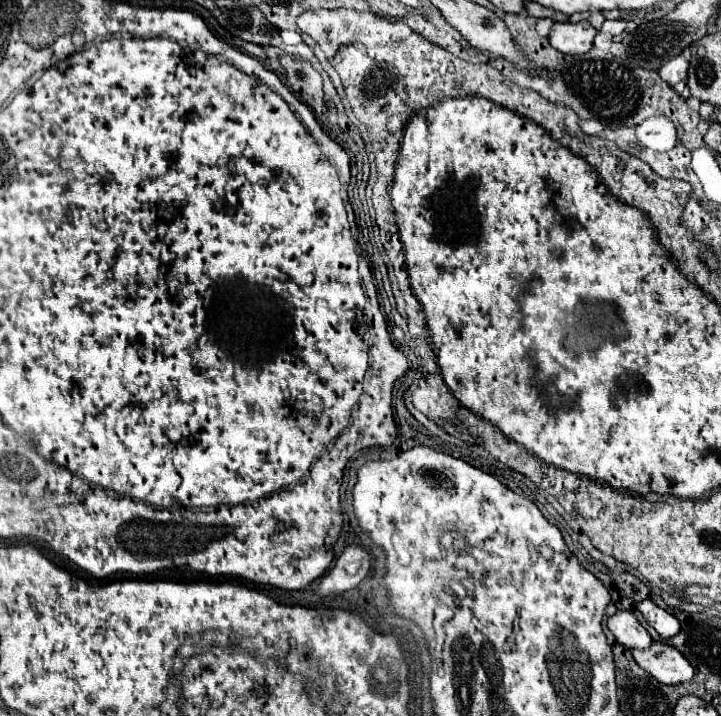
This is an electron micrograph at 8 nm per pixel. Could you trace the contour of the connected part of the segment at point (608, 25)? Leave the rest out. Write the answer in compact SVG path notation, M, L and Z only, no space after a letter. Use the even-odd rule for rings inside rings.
M605 20L599 32L611 34L611 36L619 36L619 34L625 30L625 24L627 24L625 20Z

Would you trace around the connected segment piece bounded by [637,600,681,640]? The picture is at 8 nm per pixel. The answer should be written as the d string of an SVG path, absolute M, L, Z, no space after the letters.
M645 600L645 602L639 602L637 604L637 610L643 614L643 618L647 620L647 624L651 624L657 634L663 638L663 640L669 640L673 638L681 628L679 628L679 620L675 616L671 616L669 612L665 612L663 608L659 608L657 604L653 604L651 600Z

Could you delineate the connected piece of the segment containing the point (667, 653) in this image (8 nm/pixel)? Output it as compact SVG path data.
M653 642L649 650L631 650L635 662L661 684L691 682L695 672L679 650L665 642Z

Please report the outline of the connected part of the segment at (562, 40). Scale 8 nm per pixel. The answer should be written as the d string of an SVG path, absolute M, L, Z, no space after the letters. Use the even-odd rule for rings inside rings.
M581 20L577 24L573 24L573 22L555 22L551 26L549 42L559 52L577 56L577 54L585 54L585 52L591 50L595 34L597 34L597 30L587 20Z

